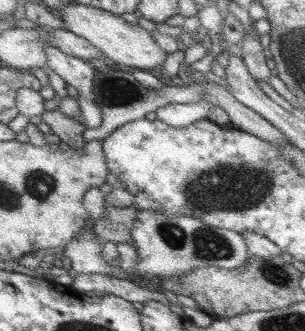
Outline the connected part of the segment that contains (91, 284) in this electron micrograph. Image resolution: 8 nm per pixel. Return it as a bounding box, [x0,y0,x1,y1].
[72,273,167,305]

